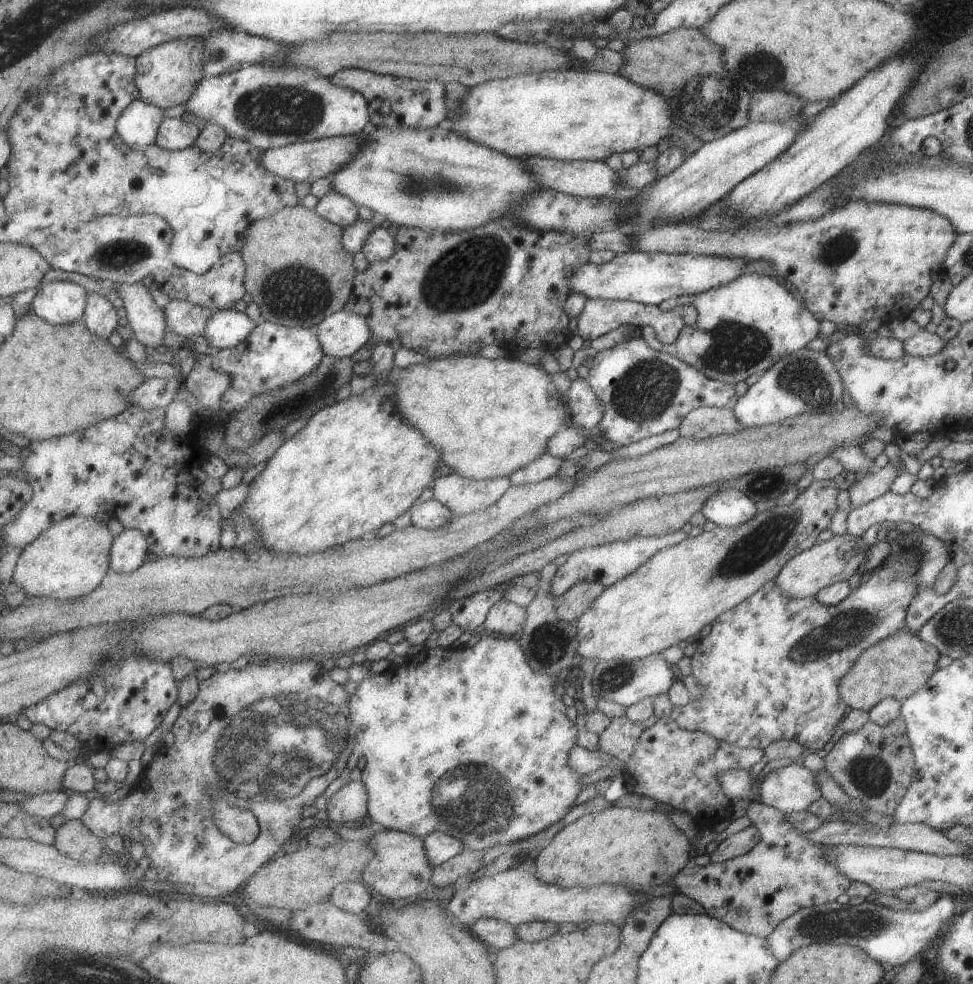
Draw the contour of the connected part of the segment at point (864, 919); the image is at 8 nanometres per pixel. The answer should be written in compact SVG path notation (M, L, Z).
M943 892L937 894L939 896L935 902L920 911L898 911L873 901L863 901L859 905L842 905L831 901L805 907L777 924L773 932L766 936L766 946L778 964L798 948L805 948L813 943L831 943L860 948L878 963L885 962L900 967L908 960L920 956L933 942L933 938L937 938L941 930L949 928L957 918L953 896Z

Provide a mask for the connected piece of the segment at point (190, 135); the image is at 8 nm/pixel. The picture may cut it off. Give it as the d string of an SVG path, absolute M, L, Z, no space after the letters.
M164 117L157 127L154 143L167 150L181 150L194 144L199 131L190 119Z

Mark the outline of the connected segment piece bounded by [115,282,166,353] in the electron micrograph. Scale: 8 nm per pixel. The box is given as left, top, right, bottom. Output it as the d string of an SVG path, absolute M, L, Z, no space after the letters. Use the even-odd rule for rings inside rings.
M141 282L121 283L116 286L115 295L121 298L133 337L154 353L154 349L162 344L165 332L162 309L155 305L148 289Z

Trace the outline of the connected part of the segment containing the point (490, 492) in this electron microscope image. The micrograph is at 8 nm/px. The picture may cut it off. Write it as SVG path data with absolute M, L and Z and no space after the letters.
M457 473L437 477L431 484L432 498L443 506L446 506L453 515L466 515L473 511L487 508L496 503L499 497L509 488L509 477L497 477L494 479L468 479Z

